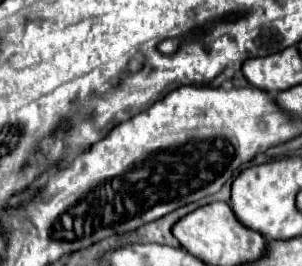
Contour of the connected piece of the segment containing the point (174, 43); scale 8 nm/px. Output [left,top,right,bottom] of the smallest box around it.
[158,38,180,54]

